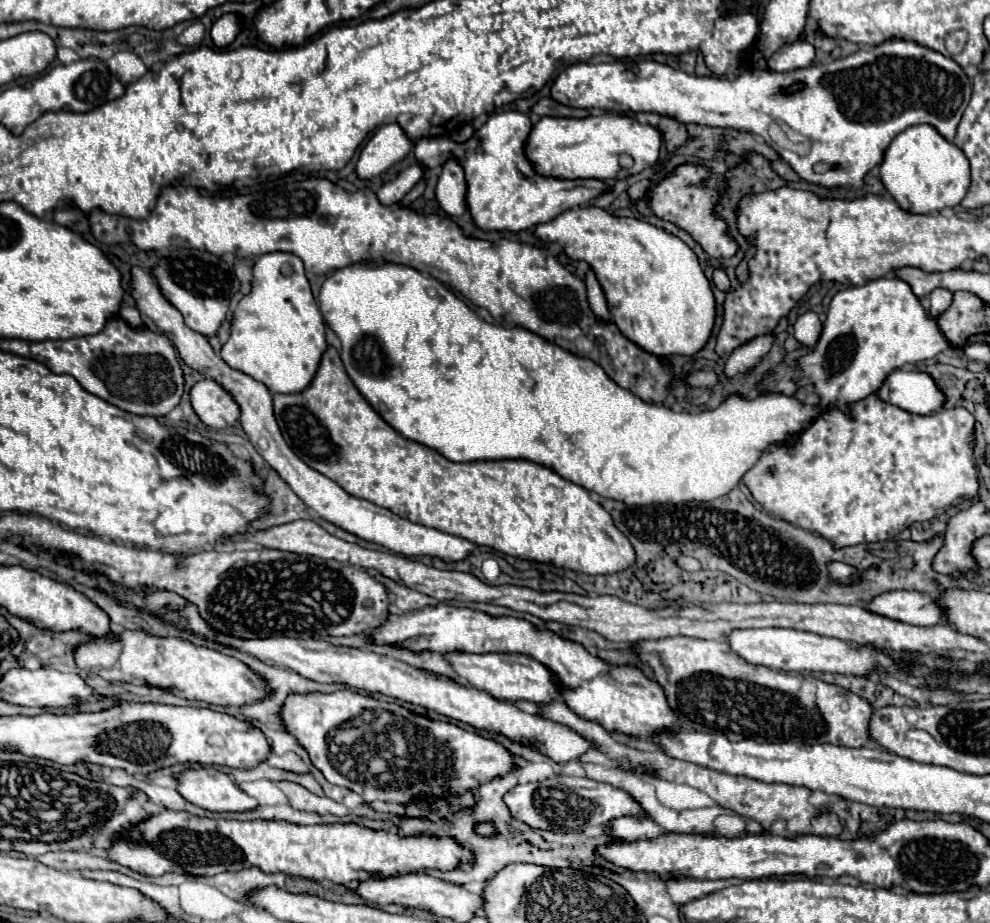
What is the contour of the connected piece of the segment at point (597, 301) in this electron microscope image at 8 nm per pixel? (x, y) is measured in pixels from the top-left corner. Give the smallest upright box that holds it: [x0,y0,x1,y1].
[586,268,610,320]

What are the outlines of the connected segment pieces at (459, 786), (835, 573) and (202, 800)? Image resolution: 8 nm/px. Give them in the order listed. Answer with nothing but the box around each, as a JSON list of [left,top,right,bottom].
[[280,688,514,806],[828,564,852,584],[178,768,258,812]]

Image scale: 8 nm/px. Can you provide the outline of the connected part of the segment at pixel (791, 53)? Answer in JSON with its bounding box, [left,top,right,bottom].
[768,40,816,72]

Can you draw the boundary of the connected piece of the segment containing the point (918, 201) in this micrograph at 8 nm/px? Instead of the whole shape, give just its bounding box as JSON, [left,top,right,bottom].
[880,124,970,214]

